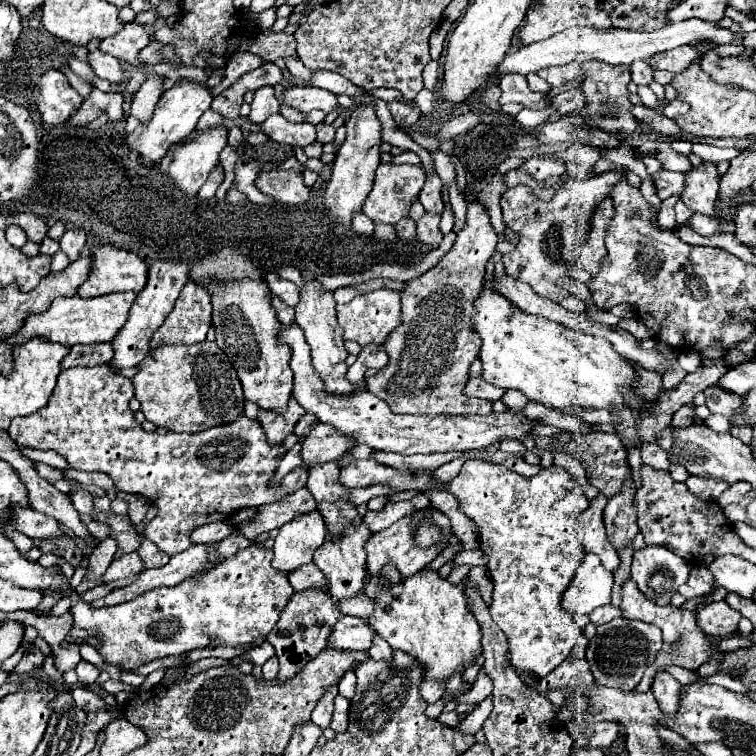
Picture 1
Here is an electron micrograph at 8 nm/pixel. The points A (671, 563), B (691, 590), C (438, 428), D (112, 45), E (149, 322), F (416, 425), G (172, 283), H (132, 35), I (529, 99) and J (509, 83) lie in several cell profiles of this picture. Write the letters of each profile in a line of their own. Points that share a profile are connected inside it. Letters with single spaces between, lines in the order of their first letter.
A
B
C F
D H
E G
I J

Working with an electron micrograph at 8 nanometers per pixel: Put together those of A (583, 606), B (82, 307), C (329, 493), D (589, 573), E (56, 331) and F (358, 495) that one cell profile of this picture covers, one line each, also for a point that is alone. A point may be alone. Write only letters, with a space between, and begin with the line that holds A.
A D
B E
C
F

